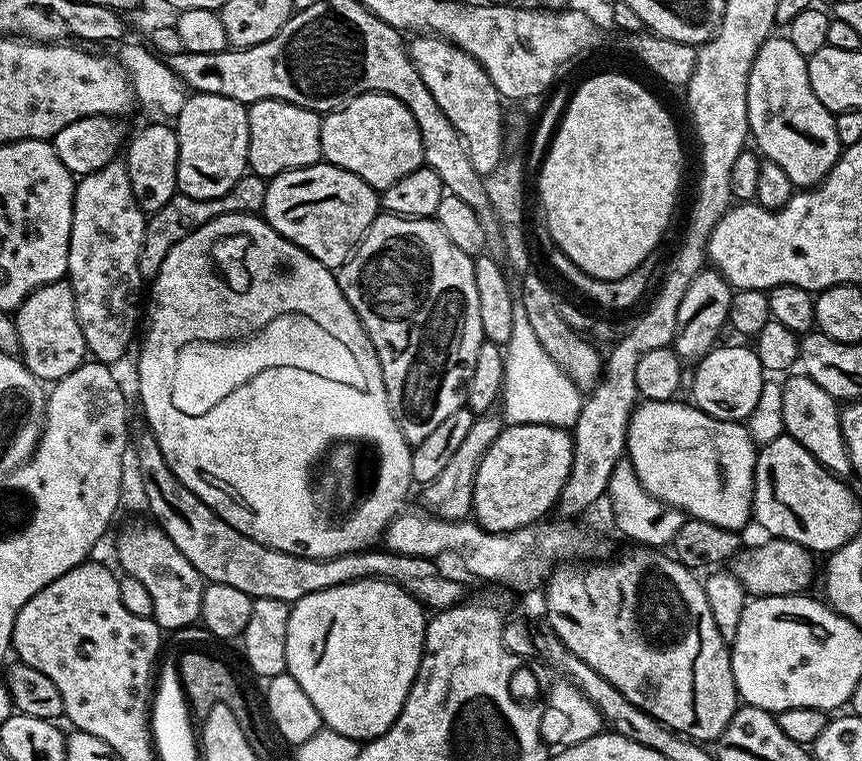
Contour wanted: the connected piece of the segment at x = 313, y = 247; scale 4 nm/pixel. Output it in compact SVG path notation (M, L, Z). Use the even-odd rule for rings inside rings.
M325 163L271 177L267 181L262 215L282 238L294 242L306 250L306 254L336 270L355 252L381 208L377 189L362 182L362 178Z

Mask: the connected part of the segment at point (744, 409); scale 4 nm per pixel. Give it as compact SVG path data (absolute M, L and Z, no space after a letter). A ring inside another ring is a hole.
M724 344L713 347L695 365L696 373L691 373L691 403L714 418L734 421L747 421L748 416L758 406L758 394L762 394L762 386L766 373L758 362L755 347L743 348L740 344Z

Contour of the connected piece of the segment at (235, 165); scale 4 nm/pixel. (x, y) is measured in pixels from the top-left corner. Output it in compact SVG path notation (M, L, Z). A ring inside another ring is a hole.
M197 92L184 101L180 115L175 117L174 127L178 138L178 170L176 187L182 195L194 199L216 199L226 195L245 173L248 167L248 109L234 102L234 98L222 98L218 94Z

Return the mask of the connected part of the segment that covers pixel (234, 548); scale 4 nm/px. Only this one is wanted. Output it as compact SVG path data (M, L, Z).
M144 434L138 443L138 461L146 486L146 498L151 519L186 554L190 566L198 570L209 584L235 586L242 594L261 600L278 598L295 602L318 590L330 590L330 586L342 586L355 580L388 580L397 584L428 610L453 608L465 599L464 588L452 576L439 568L435 559L427 556L407 556L387 550L365 550L342 554L338 558L302 558L262 546L254 538L246 538L234 526L227 524L206 502L202 502L166 466L158 442L150 434Z

